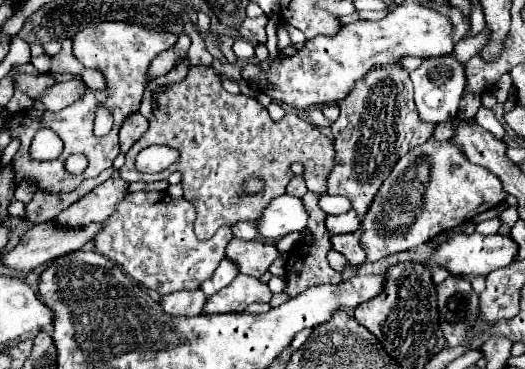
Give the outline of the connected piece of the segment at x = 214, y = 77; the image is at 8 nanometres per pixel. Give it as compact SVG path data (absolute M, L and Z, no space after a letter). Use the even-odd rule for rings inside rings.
M211 65L191 67L187 77L177 83L165 85L163 91L155 93L153 117L149 119L147 133L133 143L125 155L125 165L119 169L119 175L125 181L167 180L177 169L183 173L185 197L195 203L197 221L195 237L199 241L211 239L223 223L251 221L263 215L263 209L273 197L285 193L285 187L291 179L291 163L299 161L305 165L305 179L311 191L323 195L325 181L333 167L333 143L317 127L299 119L295 113L287 113L281 121L273 121L267 109L253 97L231 95L221 87L219 71ZM149 145L167 145L179 151L177 163L164 171L154 174L142 174L135 169L137 155ZM249 175L259 175L265 179L263 195L243 195L239 201L239 189L243 179Z

